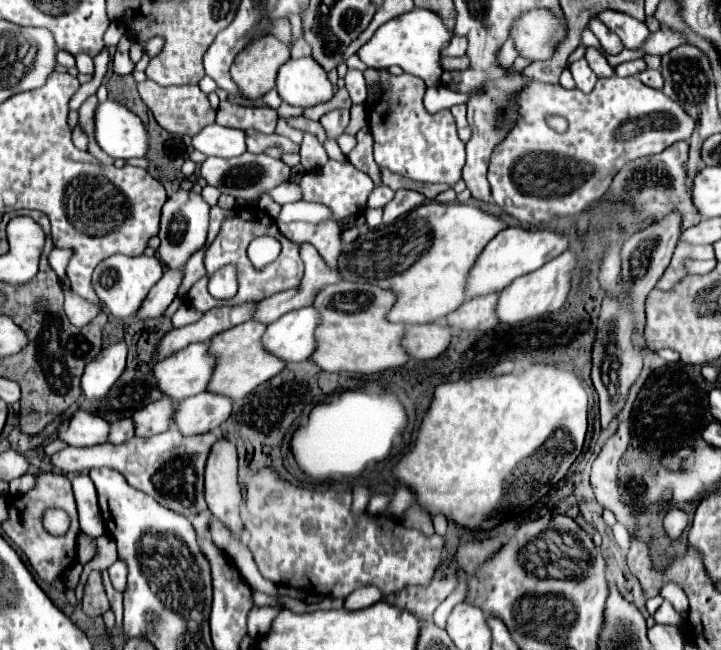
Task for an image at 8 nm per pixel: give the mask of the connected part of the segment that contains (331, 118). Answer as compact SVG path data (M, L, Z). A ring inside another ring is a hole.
M332 110L320 118L320 124L326 130L326 136L334 140L346 132L348 122L350 122L350 114L342 114L342 110Z

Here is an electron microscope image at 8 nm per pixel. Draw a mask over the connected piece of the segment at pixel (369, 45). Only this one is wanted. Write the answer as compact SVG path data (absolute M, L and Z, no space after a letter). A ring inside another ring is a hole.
M414 8L408 14L402 14L398 18L388 20L382 24L374 36L356 52L356 56L368 66L368 68L390 68L400 66L404 72L414 74L426 82L426 86L438 86L440 84L440 50L450 42L450 32L444 28L440 16L436 16L432 10Z

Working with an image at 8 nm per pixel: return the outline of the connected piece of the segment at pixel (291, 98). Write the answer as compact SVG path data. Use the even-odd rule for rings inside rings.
M314 58L288 60L278 72L276 90L286 104L300 108L328 102L334 96L334 86L326 70Z

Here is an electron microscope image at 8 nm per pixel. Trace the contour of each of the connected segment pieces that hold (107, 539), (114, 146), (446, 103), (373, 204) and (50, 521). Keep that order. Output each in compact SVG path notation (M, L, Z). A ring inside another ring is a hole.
M108 534L102 536L103 537L99 537L96 540L98 547L97 554L91 561L84 565L80 582L75 589L75 595L79 605L81 604L83 597L84 584L86 584L86 580L93 568L102 572L104 569L108 569L118 558L117 546L114 539Z
M106 100L96 110L96 140L100 148L112 158L144 158L148 144L148 130L142 120L118 102Z
M428 88L424 96L424 104L430 112L436 112L440 108L452 108L456 104L466 104L470 100L468 94L454 92L448 88Z
M378 186L368 196L366 208L384 208L392 200L392 196L394 196L394 190L390 190L388 186Z
M48 510L44 514L44 526L50 534L64 534L70 528L70 518L64 510Z

